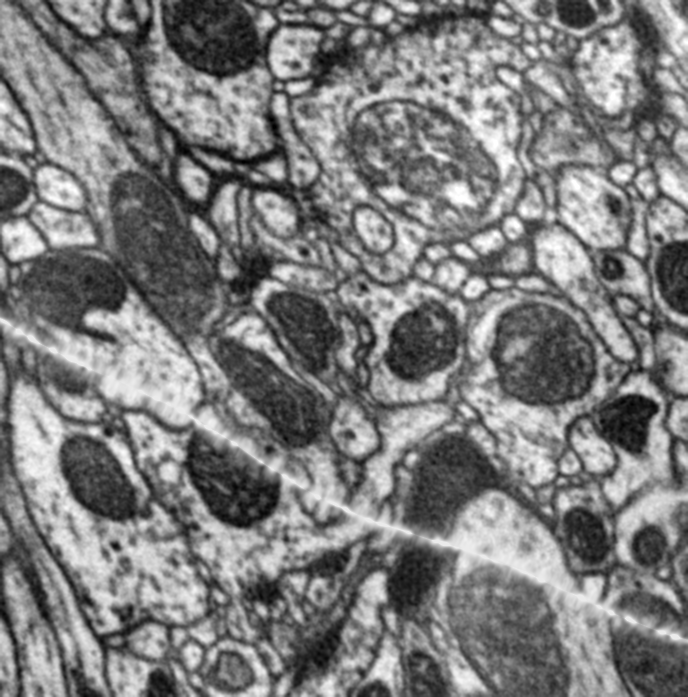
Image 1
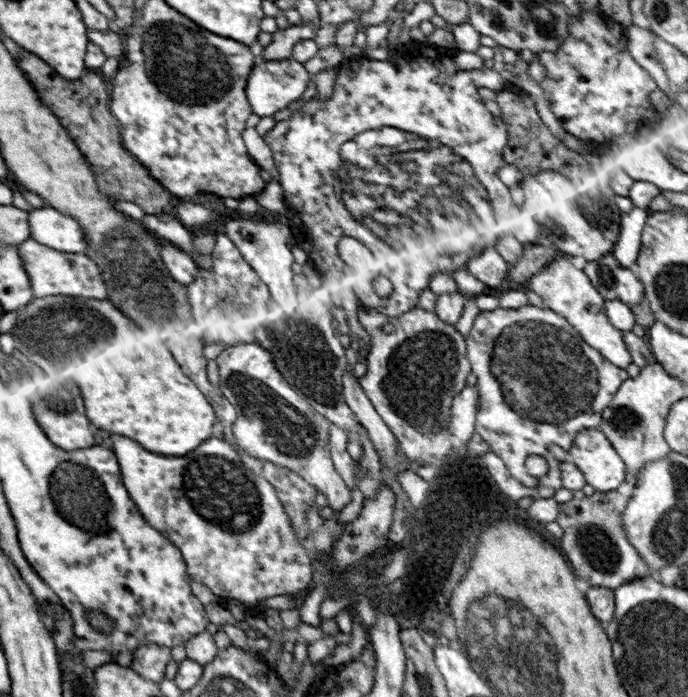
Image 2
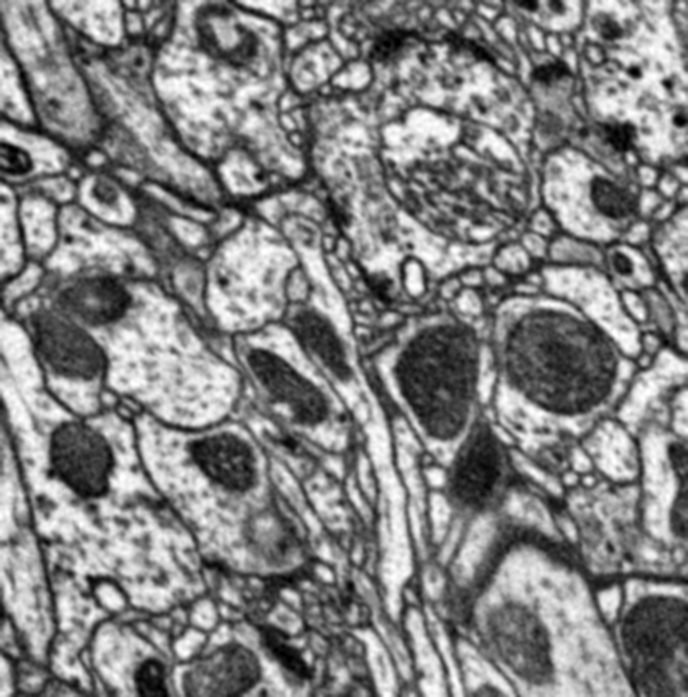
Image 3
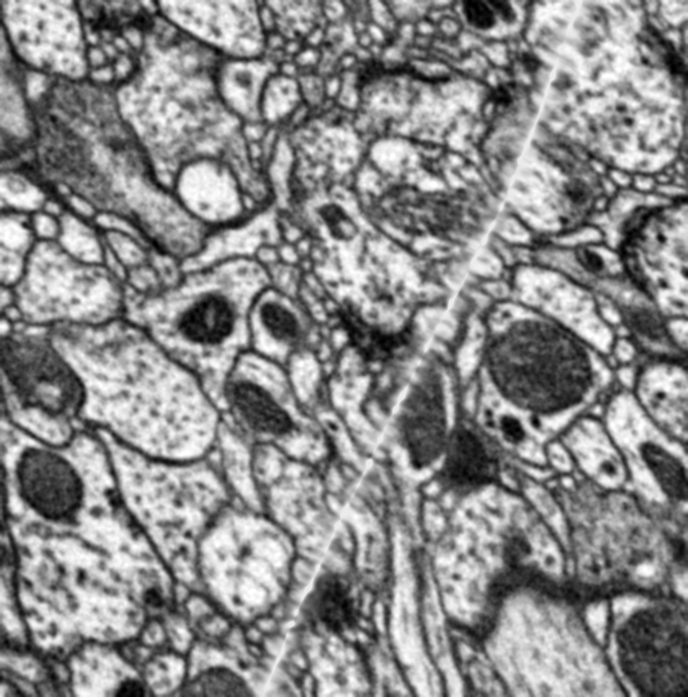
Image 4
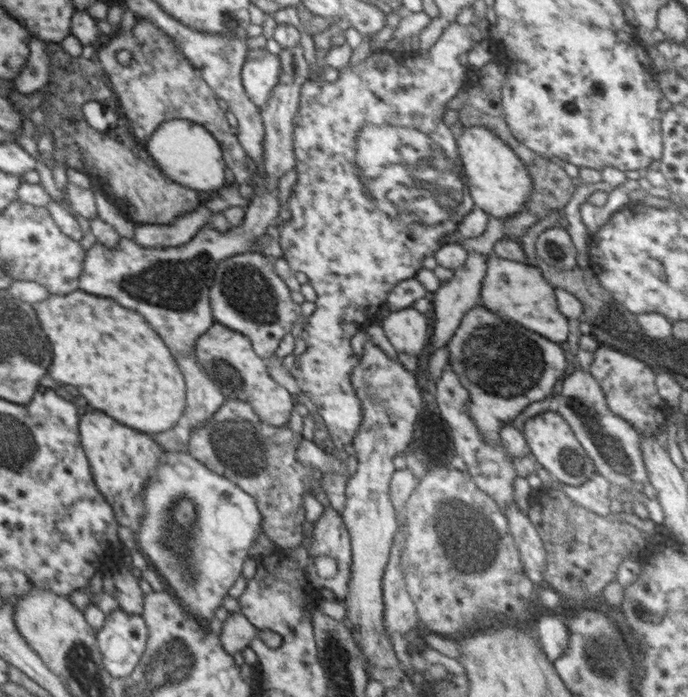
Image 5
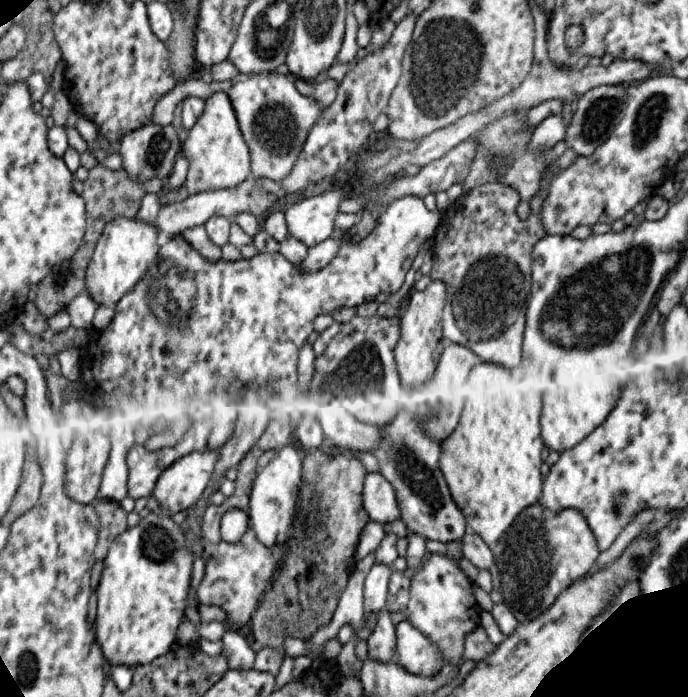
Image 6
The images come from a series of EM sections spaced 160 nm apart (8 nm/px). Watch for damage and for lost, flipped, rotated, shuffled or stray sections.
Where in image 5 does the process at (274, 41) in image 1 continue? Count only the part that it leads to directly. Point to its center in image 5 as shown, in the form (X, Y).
(261, 73)

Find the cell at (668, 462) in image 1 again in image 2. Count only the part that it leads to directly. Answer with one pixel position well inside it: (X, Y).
(635, 423)

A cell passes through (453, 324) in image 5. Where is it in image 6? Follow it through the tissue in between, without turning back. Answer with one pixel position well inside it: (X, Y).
(173, 217)

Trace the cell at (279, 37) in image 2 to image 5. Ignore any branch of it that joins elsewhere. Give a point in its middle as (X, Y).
(219, 59)

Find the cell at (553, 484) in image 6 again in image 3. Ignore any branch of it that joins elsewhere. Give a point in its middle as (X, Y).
(98, 518)

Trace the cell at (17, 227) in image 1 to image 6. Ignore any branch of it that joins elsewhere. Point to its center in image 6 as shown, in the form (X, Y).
(417, 653)

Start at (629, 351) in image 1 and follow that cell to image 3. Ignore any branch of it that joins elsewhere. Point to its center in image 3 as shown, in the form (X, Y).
(583, 285)

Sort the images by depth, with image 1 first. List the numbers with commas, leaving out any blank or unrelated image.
1, 2, 3, 4, 5, 6

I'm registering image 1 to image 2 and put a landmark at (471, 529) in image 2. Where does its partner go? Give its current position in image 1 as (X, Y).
(462, 508)

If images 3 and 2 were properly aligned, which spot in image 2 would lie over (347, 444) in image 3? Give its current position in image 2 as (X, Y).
(332, 462)

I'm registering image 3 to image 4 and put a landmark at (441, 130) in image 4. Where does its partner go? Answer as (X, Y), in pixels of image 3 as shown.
(476, 107)

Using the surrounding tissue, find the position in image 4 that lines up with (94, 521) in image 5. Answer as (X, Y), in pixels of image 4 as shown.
(130, 554)

